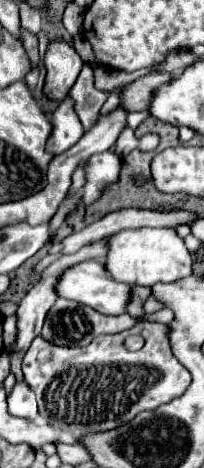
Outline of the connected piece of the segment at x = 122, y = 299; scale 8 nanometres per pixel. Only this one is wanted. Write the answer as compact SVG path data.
M93 259L69 267L57 283L57 295L77 301L81 305L89 305L91 309L95 309L103 315L121 315L127 311L127 305L131 303L131 287L125 283L113 281L113 277L109 277L105 265L101 261L93 261Z

